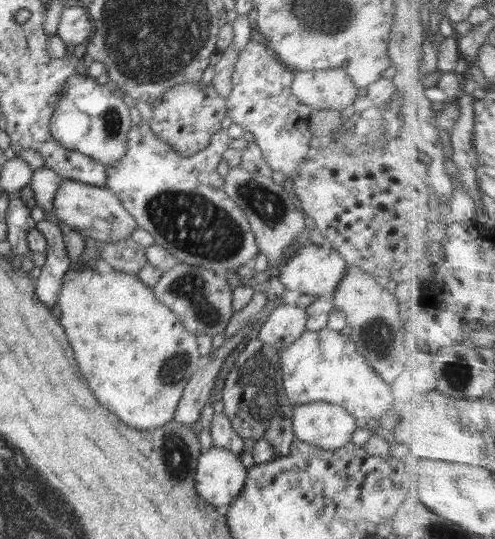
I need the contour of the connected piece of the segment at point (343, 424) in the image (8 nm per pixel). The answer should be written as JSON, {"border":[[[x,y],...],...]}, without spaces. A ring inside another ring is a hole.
{"border":[[[308,402],[293,409],[293,435],[325,450],[344,447],[360,424],[338,404]]]}

